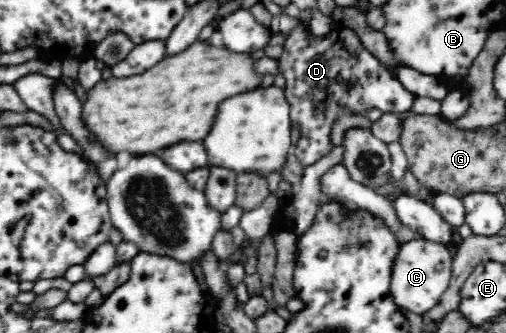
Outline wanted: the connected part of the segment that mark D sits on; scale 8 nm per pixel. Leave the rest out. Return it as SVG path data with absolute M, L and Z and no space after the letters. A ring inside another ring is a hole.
M306 22L296 26L288 32L282 57L278 59L281 73L286 79L285 97L290 108L291 125L300 126L300 139L296 142L294 154L302 166L312 166L320 158L332 152L332 126L336 126L340 117L360 117L366 118L366 110L378 108L383 114L396 113L398 115L412 111L413 104L417 97L408 92L402 82L386 70L384 64L376 59L372 52L364 49L360 37L354 30L349 36L345 33L345 28L340 24L333 24L334 28L324 36L318 38L313 36Z

